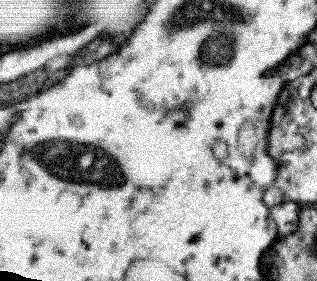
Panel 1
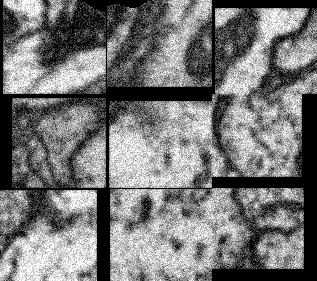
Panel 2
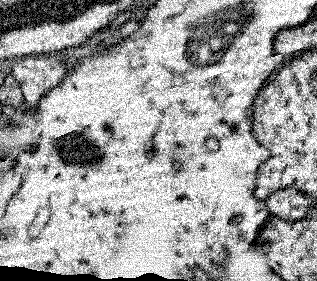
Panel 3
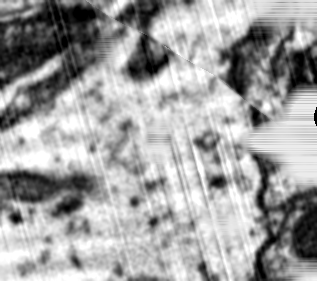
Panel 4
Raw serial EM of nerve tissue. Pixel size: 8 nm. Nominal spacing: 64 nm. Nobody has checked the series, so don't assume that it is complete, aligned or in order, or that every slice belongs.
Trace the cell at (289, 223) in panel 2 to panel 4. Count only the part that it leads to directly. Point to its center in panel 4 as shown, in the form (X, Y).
(277, 217)

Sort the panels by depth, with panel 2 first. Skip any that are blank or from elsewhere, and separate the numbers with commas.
2, 3, 1, 4

